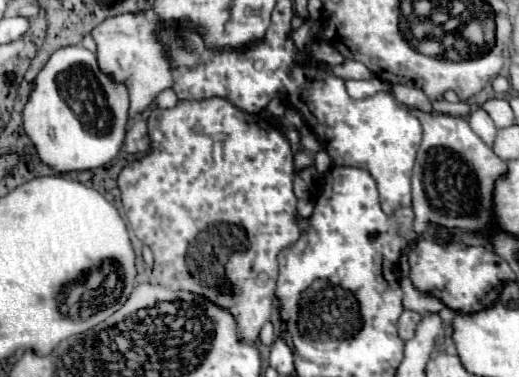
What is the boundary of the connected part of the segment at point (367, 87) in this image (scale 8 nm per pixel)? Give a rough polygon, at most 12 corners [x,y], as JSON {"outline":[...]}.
{"outline":[[379,78],[346,80],[352,98],[368,98],[392,85]]}

